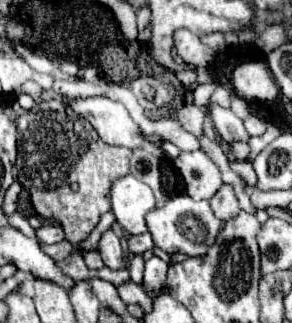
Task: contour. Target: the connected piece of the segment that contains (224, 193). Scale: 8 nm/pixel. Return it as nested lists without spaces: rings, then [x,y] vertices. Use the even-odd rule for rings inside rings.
[[[222,184],[222,188],[210,198],[210,206],[212,206],[214,214],[224,222],[234,218],[240,212],[238,198],[236,198],[234,188],[230,184]]]

